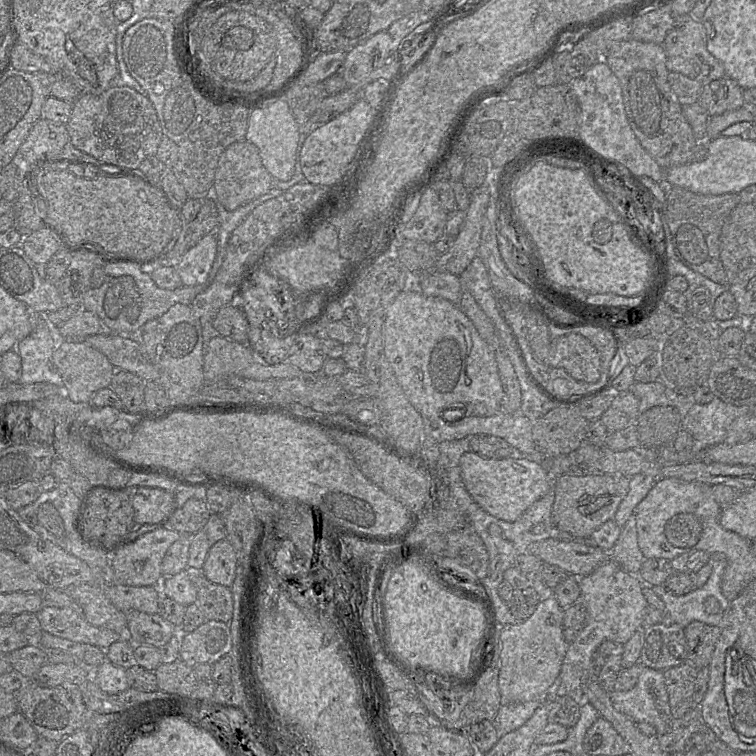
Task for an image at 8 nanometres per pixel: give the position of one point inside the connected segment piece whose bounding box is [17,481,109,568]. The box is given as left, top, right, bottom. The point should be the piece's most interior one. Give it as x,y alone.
52,514

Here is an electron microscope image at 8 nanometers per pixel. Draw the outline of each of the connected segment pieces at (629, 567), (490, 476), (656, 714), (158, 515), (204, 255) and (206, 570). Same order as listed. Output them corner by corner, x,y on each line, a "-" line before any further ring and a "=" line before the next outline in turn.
634,513
622,527
619,538
609,552
609,557
627,572
638,575
646,558
638,546
636,517
=
468,451
460,458
460,470
466,490
488,514
514,522
552,486
553,475
540,463
523,458
485,458
=
644,666
632,689
611,691
610,699
618,711
636,723
653,725
658,736
670,731
671,708
663,671
=
129,486
123,493
132,504
134,521
141,525
159,523
175,508
173,492
161,488
=
215,233
203,236
177,263
172,263
183,286
201,285
207,282
217,249
=
225,538
210,547
202,571
209,581
230,588
237,568
238,556
233,545

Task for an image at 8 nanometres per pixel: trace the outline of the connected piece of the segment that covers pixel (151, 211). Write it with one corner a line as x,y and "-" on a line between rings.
54,162
33,169
26,177
25,188
34,190
45,204
44,222
54,226
70,243
91,241
106,255
124,255
146,260
158,254
178,233
177,213
170,209
161,194
139,179
111,175
94,165

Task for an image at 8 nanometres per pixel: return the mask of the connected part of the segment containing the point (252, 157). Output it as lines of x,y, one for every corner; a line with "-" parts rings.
301,133
296,152
295,172
293,177
286,182
280,181
269,174
262,164
258,149
252,143
243,140
229,145
221,154
215,171
212,196
217,204
222,205
228,211
233,211
267,193
271,188
286,191
298,183
307,183
299,158
306,138
307,135

